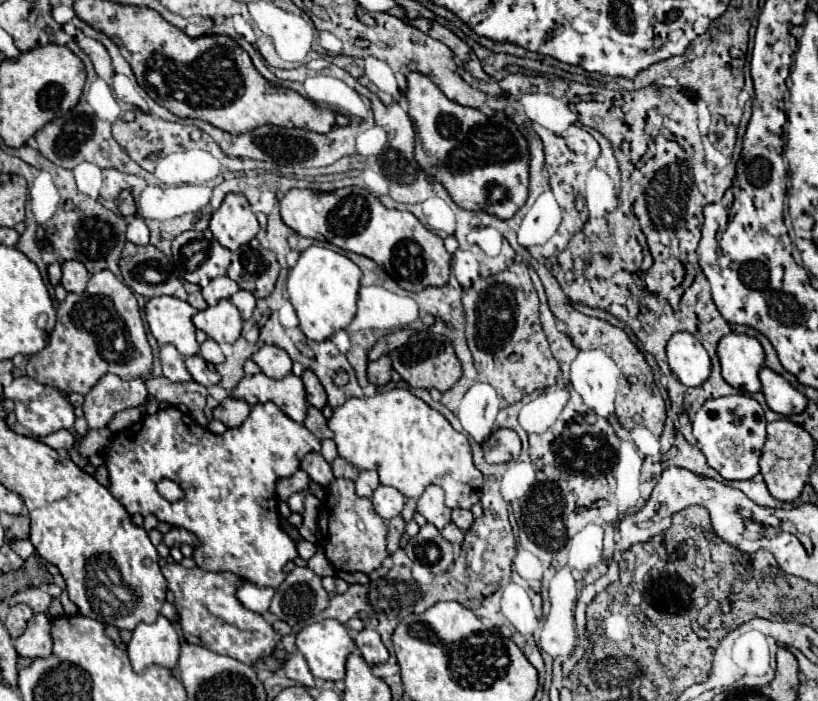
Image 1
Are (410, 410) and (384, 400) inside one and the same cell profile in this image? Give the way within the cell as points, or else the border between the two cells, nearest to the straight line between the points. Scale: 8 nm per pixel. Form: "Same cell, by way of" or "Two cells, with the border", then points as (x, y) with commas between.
Same cell, by way of (397, 410)

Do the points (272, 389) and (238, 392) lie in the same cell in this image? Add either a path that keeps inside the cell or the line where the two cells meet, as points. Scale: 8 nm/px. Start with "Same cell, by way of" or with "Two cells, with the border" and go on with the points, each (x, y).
Same cell, by way of (269, 382), (241, 390)

